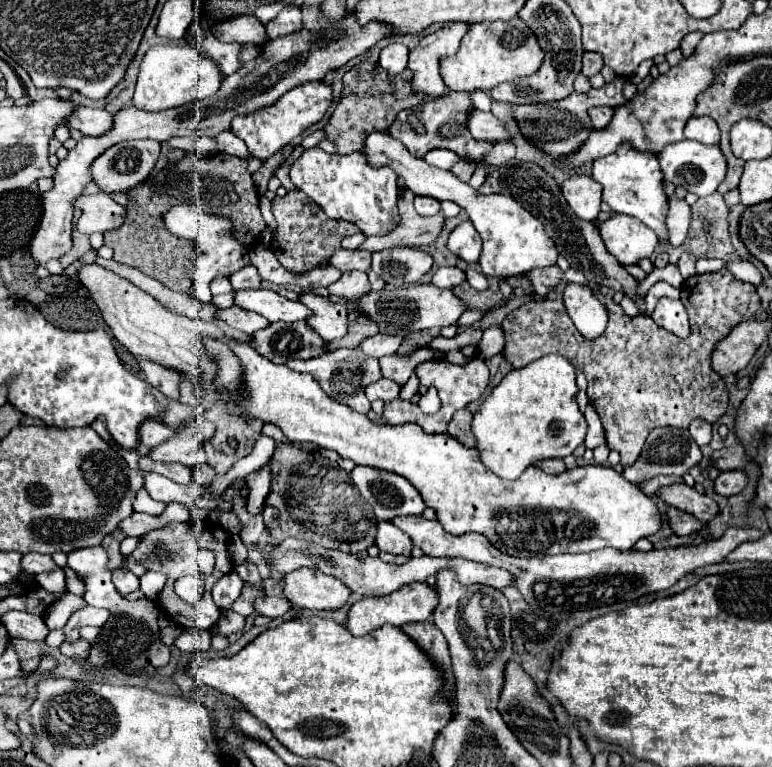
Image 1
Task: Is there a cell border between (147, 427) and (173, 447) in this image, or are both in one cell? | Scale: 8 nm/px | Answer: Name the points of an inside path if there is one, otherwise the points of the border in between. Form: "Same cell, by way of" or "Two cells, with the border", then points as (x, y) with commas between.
Two cells, with the border (149, 455), (149, 453), (156, 446), (158, 446), (158, 444), (161, 444), (162, 442), (165, 442), (168, 438), (173, 437), (175, 429)

